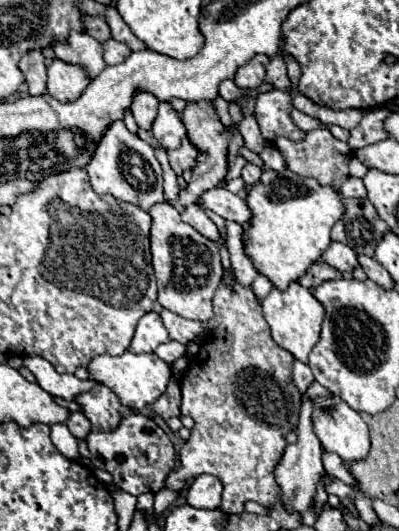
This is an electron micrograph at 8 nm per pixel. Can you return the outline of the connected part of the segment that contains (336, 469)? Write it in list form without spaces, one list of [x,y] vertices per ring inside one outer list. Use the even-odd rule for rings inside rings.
[[[323,452],[323,466],[325,466],[325,470],[327,470],[329,474],[333,474],[335,478],[339,478],[339,480],[345,482],[347,486],[351,486],[351,490],[357,488],[355,478],[351,476],[351,472],[345,468],[343,460],[341,460],[337,454],[333,454],[333,452]]]

